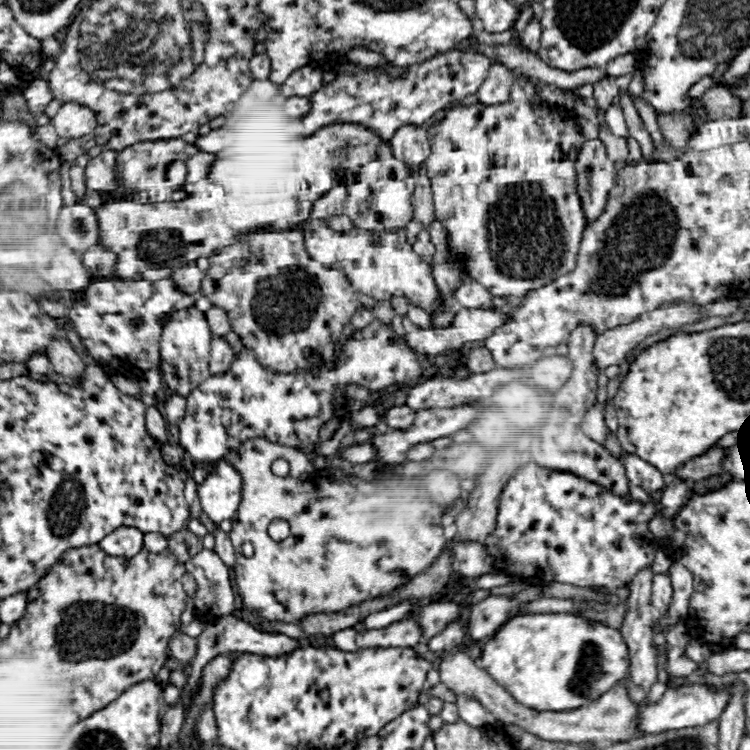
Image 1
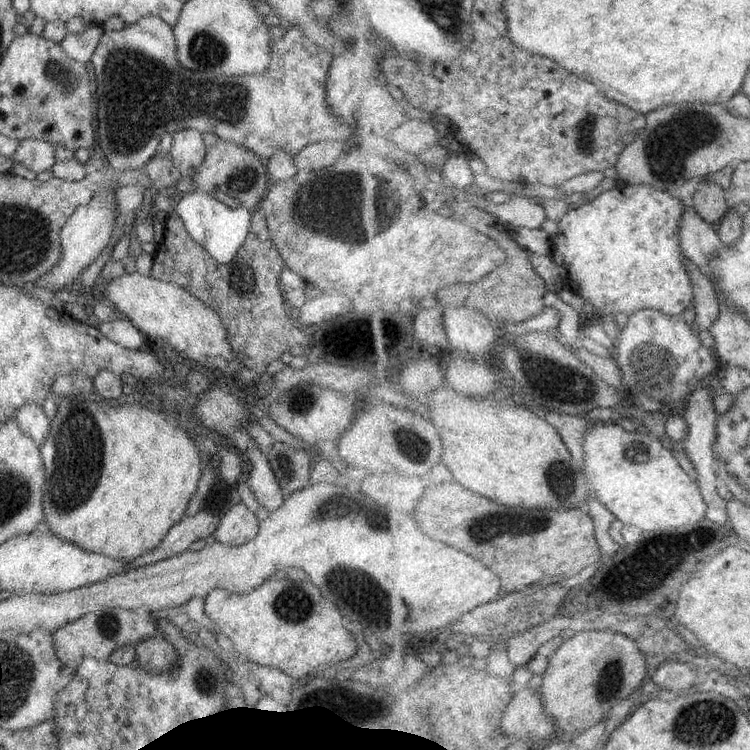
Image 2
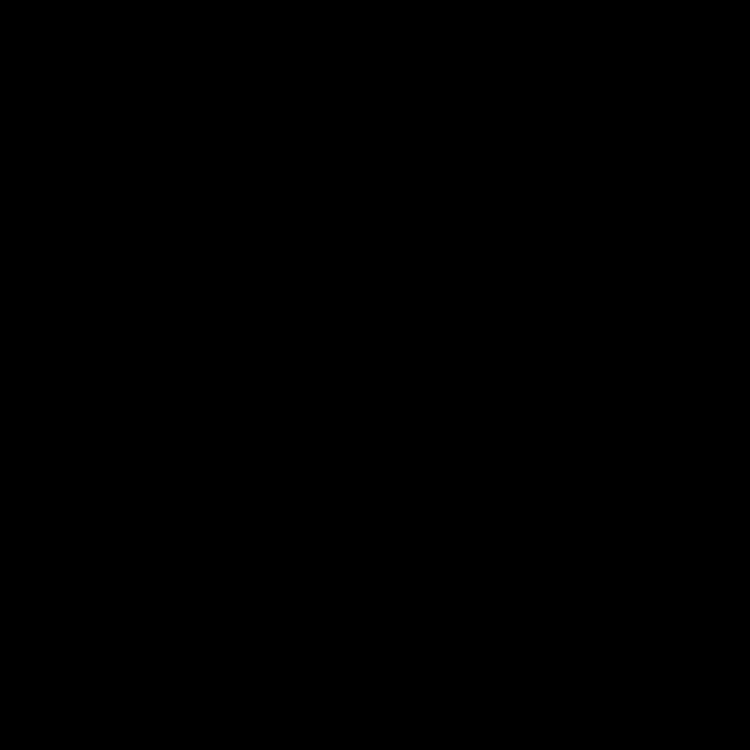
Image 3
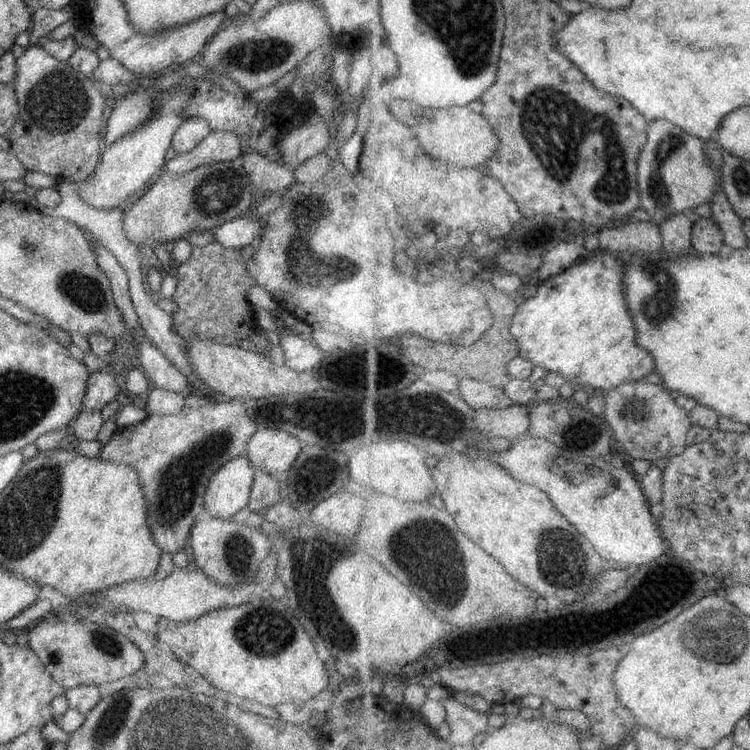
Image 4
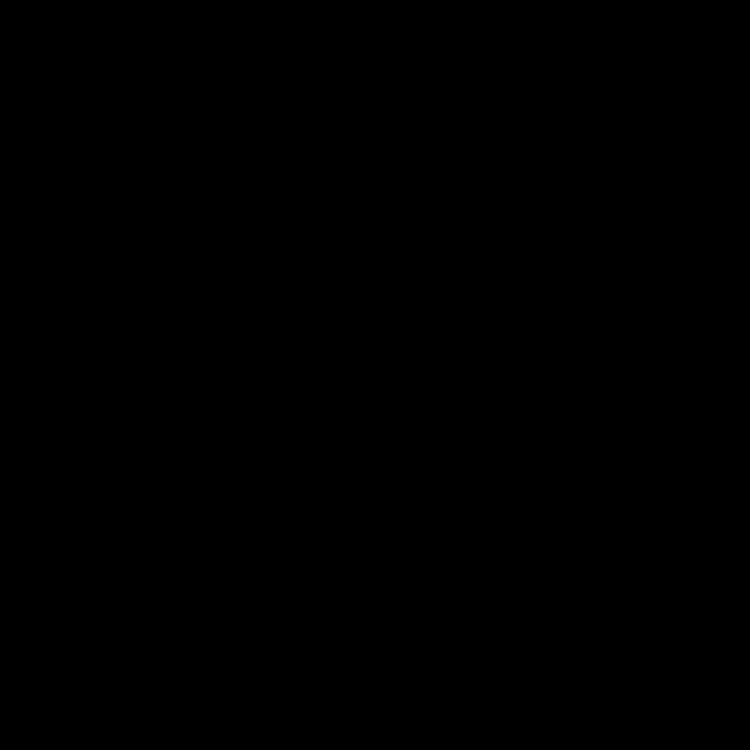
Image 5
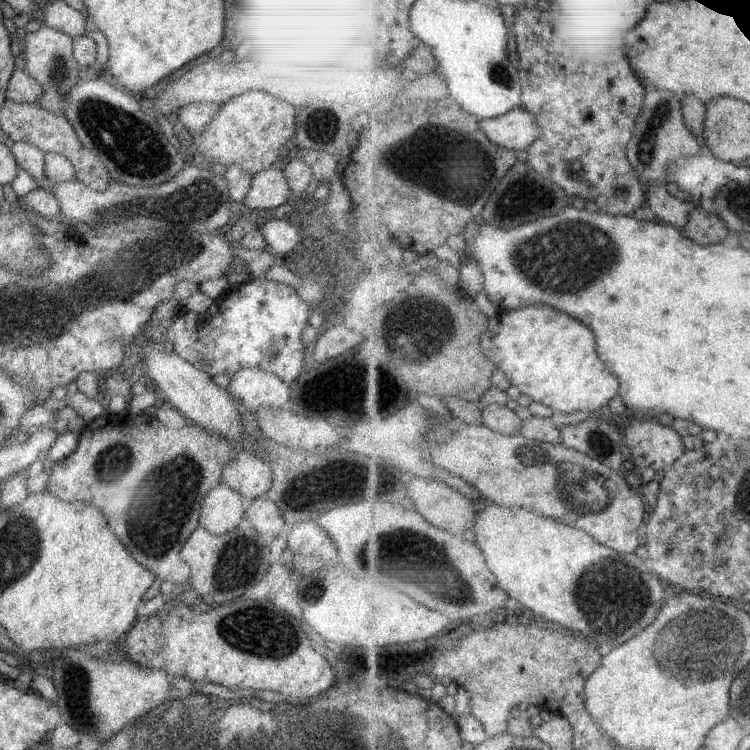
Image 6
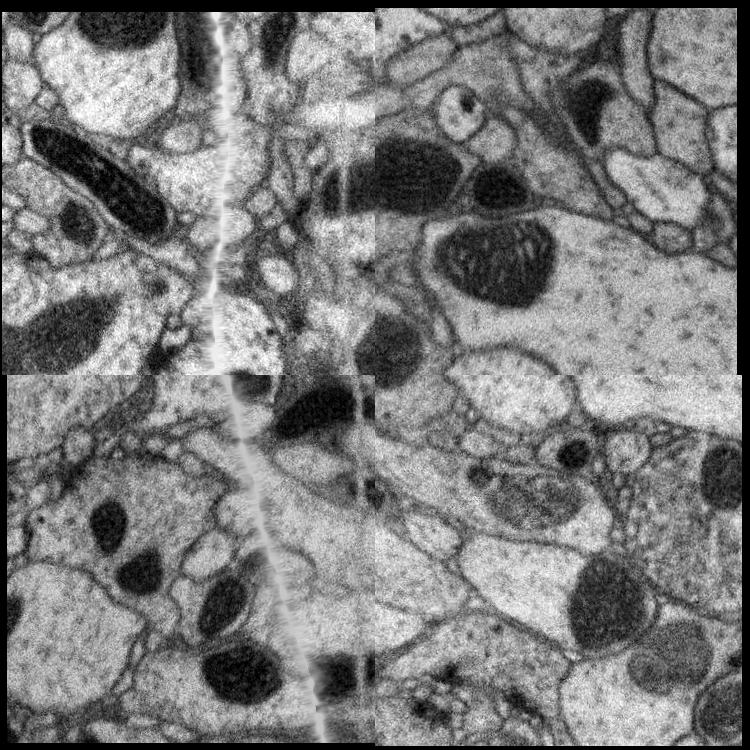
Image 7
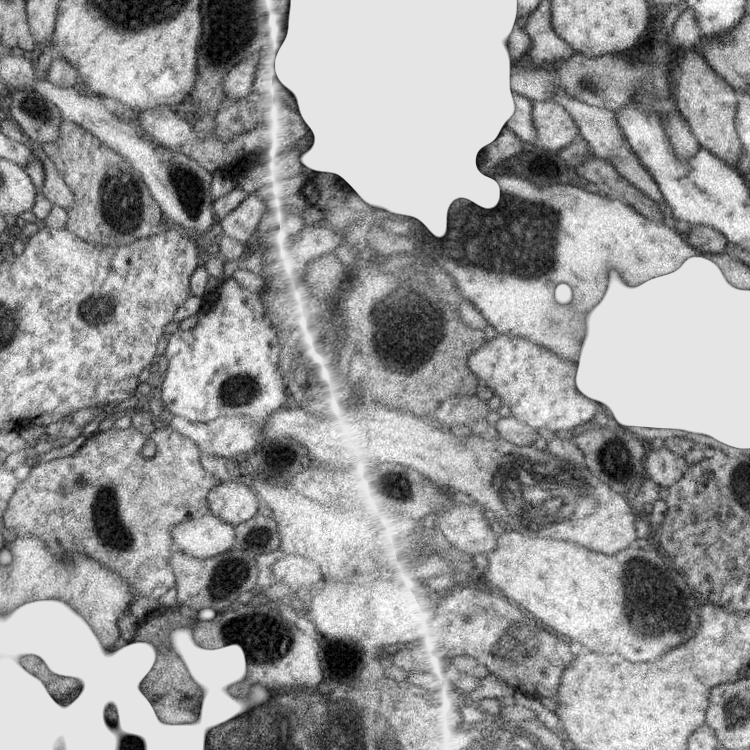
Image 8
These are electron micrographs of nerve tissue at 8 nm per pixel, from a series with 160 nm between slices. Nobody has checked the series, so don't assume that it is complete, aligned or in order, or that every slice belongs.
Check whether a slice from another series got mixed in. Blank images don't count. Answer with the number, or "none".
1

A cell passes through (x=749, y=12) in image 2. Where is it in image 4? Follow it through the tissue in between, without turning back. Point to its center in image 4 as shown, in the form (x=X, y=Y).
(x=748, y=32)

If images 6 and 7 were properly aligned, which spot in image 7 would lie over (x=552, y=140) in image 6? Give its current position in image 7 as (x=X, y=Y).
(x=512, y=151)

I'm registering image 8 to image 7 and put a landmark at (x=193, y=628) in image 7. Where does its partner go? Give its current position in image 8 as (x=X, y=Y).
(x=204, y=588)

